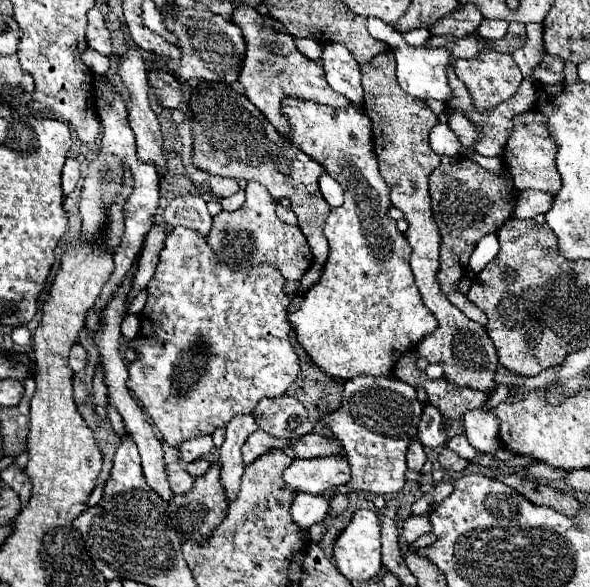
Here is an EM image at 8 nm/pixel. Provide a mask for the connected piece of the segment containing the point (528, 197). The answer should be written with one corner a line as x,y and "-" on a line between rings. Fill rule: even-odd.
522,191
518,195
516,207
514,207
514,217
518,217
518,219
530,219
530,217
536,217
540,213
548,213
552,203
554,203
554,197
550,193

